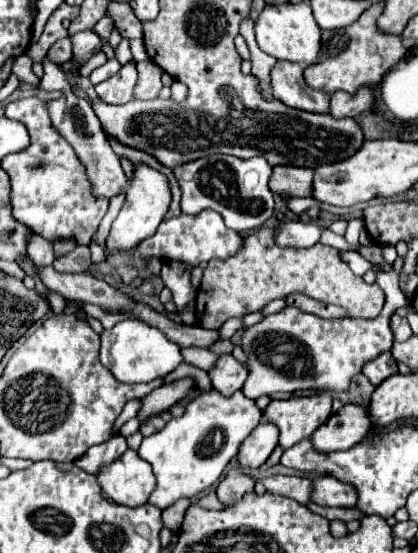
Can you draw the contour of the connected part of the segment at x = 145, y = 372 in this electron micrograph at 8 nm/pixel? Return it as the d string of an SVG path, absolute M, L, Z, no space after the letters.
M125 319L119 321L113 329L103 331L101 363L121 383L149 383L153 379L163 379L173 369L177 369L183 363L183 357L181 357L181 347L169 341L159 329L137 319Z

